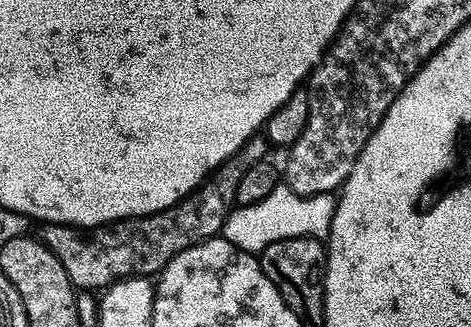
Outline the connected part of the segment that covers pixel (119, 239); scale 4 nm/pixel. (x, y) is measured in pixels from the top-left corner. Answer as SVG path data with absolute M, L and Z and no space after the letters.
M261 136L256 142L250 140L234 157L226 159L220 165L220 182L208 180L193 190L190 198L191 201L196 201L196 207L192 210L196 218L184 218L181 222L176 222L175 213L161 212L123 218L117 222L107 222L105 226L91 228L63 226L54 222L43 227L44 246L50 248L54 256L58 256L62 268L66 268L66 276L70 276L77 291L100 292L123 278L159 275L164 265L178 256L178 252L186 252L186 248L217 237L223 231L228 213L237 205L236 193L239 192L244 177L263 160L267 150L270 150L270 143L266 137Z

